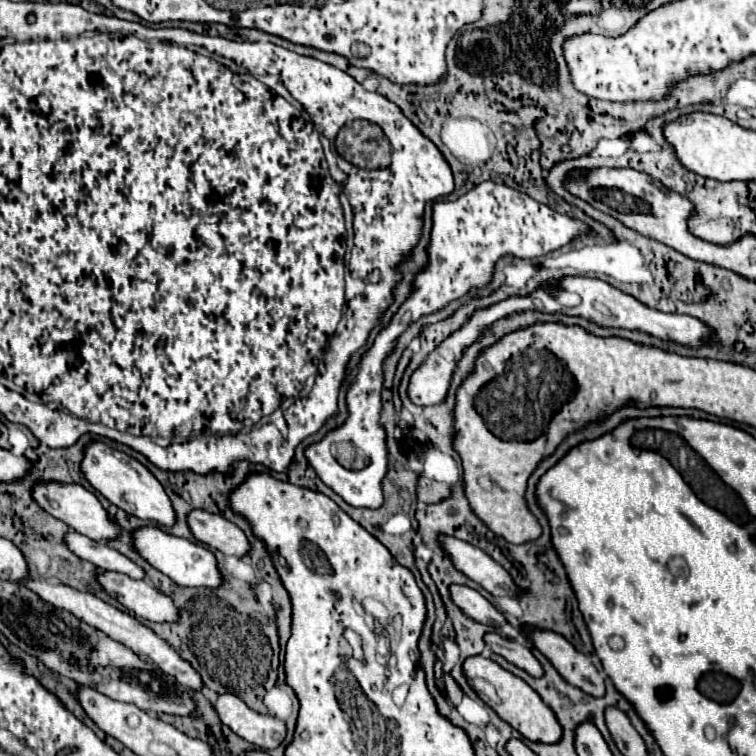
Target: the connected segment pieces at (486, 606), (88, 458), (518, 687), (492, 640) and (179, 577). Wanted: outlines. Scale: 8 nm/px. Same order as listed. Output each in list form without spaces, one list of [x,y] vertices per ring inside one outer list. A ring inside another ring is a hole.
[[[451,585],[449,593],[453,603],[473,621],[483,625],[493,625],[493,627],[499,627],[505,623],[505,617],[501,615],[501,611],[497,611],[479,591],[465,585]]]
[[[89,441],[83,447],[83,459],[81,459],[81,473],[91,483],[95,491],[99,491],[103,497],[107,497],[113,505],[119,509],[139,517],[139,519],[151,519],[165,527],[171,527],[175,521],[175,511],[171,507],[171,501],[161,487],[161,483],[151,475],[151,471],[141,465],[137,459],[129,457],[127,453],[121,453],[101,441]]]
[[[475,655],[463,661],[463,675],[473,687],[473,691],[513,729],[517,729],[525,739],[537,743],[557,743],[561,739],[561,725],[557,723],[553,711],[541,701],[541,697],[519,677],[499,667],[495,661]]]
[[[485,633],[483,641],[485,641],[485,645],[487,645],[493,653],[505,657],[509,663],[517,665],[519,669],[525,669],[531,677],[541,677],[541,675],[543,675],[541,663],[533,657],[531,647],[529,647],[527,643],[521,645],[521,643],[513,641],[513,639],[501,637],[499,633]]]
[[[137,527],[133,531],[133,547],[135,551],[139,551],[139,555],[153,565],[157,571],[165,573],[169,579],[173,579],[177,585],[185,585],[185,587],[219,587],[221,585],[221,573],[217,569],[217,561],[215,555],[193,541],[169,535],[165,531],[161,531],[159,527]]]

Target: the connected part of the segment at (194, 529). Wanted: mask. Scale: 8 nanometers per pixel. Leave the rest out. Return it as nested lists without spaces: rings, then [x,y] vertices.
[[[193,509],[187,515],[187,525],[197,541],[219,549],[225,555],[243,557],[249,551],[249,543],[243,531],[221,515],[213,515],[203,509]]]

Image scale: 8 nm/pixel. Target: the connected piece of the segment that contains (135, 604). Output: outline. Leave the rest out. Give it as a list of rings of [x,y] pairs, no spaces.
[[[97,571],[97,583],[117,599],[125,609],[149,621],[177,621],[177,609],[173,601],[159,593],[153,583],[145,579],[131,579],[129,575],[117,571]]]

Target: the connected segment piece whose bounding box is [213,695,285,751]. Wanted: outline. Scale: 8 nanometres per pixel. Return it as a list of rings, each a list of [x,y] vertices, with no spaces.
[[[217,695],[213,707],[223,725],[259,749],[273,749],[285,739],[281,719],[251,711],[237,695]]]

